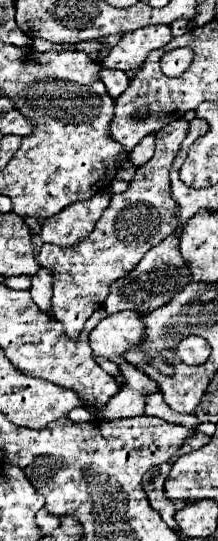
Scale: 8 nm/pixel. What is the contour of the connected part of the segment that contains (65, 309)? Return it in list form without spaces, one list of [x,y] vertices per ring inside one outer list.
[[[172,120],[162,130],[156,132],[156,152],[154,156],[136,170],[136,178],[130,182],[128,190],[122,194],[112,194],[110,206],[102,212],[94,230],[76,246],[56,246],[44,244],[36,256],[42,268],[52,272],[52,300],[50,316],[64,324],[66,336],[76,340],[84,328],[90,314],[100,308],[106,300],[108,288],[114,280],[126,276],[142,256],[166,236],[170,236],[176,226],[176,204],[170,198],[170,168],[186,138],[188,122]]]

